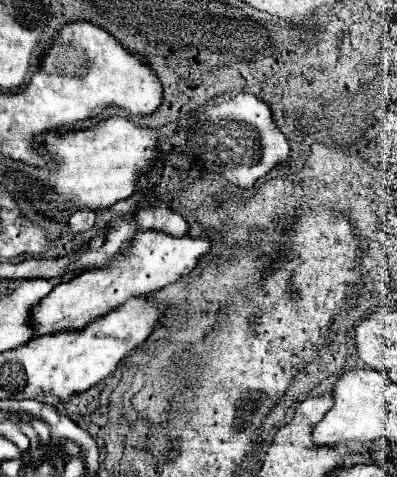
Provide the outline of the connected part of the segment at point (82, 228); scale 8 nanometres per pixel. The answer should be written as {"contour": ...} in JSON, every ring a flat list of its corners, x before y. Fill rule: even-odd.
{"contour":[[76,210,72,212,72,216,68,218,68,226,72,232,80,234,80,232,86,232,94,226,94,220,96,220,96,214,94,212,82,212,82,210]]}

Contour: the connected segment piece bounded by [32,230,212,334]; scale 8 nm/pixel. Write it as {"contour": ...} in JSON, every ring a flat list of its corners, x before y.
{"contour":[[144,230,138,232,128,248,122,254,116,254,108,264,100,268,90,268,84,274,76,276,70,282,58,284,50,296,46,296,38,308,32,312,32,324,36,334,50,334,60,330,82,330,88,322,104,316,106,312,114,310,122,302,126,302,134,294,150,294,168,284,174,284,182,276,188,276,200,262,202,256,210,254,212,240,208,236,192,238,184,236,170,236,158,230]]}

